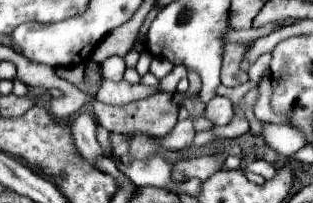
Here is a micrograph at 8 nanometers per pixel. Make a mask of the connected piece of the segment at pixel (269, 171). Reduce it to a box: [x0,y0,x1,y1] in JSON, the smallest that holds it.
[247,160,277,180]

